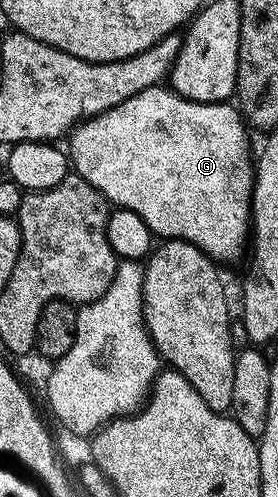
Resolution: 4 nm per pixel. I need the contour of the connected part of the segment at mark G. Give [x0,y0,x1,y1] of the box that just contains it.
[68,86,252,266]

